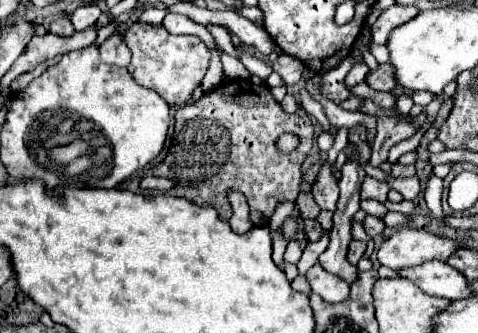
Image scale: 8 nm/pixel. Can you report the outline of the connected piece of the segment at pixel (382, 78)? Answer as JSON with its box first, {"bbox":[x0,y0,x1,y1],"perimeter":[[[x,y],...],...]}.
{"bbox":[366,64,398,90],"perimeter":[[[380,64],[378,70],[370,72],[366,76],[366,82],[374,88],[374,90],[394,90],[398,86],[396,82],[396,70],[392,64]]]}

